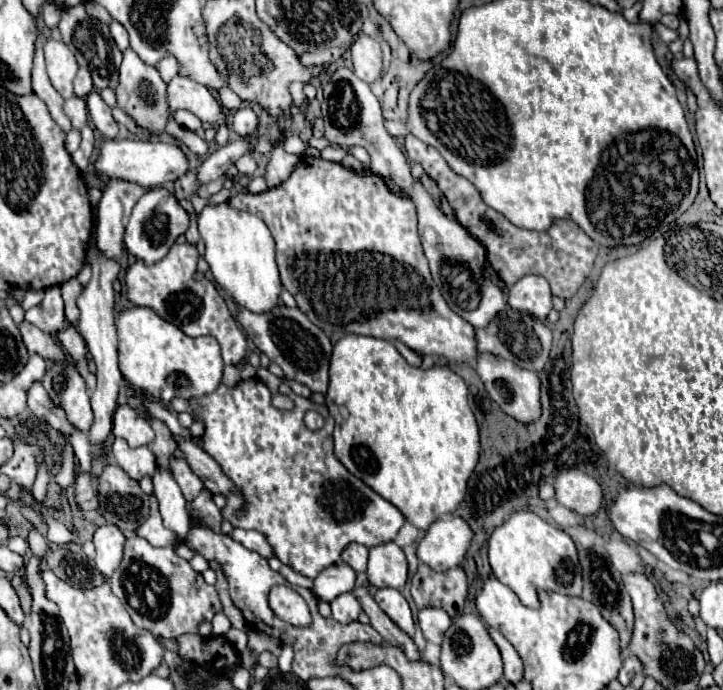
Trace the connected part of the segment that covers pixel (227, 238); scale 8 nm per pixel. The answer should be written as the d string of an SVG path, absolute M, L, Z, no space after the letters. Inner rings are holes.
M227 201L219 205L205 205L197 223L205 241L205 261L209 263L215 281L235 299L235 303L253 313L273 309L283 285L275 263L275 241L267 225L255 215L231 207Z

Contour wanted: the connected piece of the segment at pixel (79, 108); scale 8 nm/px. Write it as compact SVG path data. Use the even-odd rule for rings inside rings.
M79 97L67 99L65 105L63 105L63 111L71 119L75 129L81 129L87 123L87 105L85 105L85 99L79 99Z

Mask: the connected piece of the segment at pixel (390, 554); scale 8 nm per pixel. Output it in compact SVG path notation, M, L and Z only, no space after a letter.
M395 541L369 549L367 565L369 583L377 589L395 587L401 589L407 581L407 559Z

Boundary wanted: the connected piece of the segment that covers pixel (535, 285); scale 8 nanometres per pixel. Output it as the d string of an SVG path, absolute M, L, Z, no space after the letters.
M527 275L527 277L519 279L509 289L507 303L513 309L531 313L535 319L545 321L545 317L553 309L553 305L551 305L551 289L549 289L547 279L539 277L539 275Z

